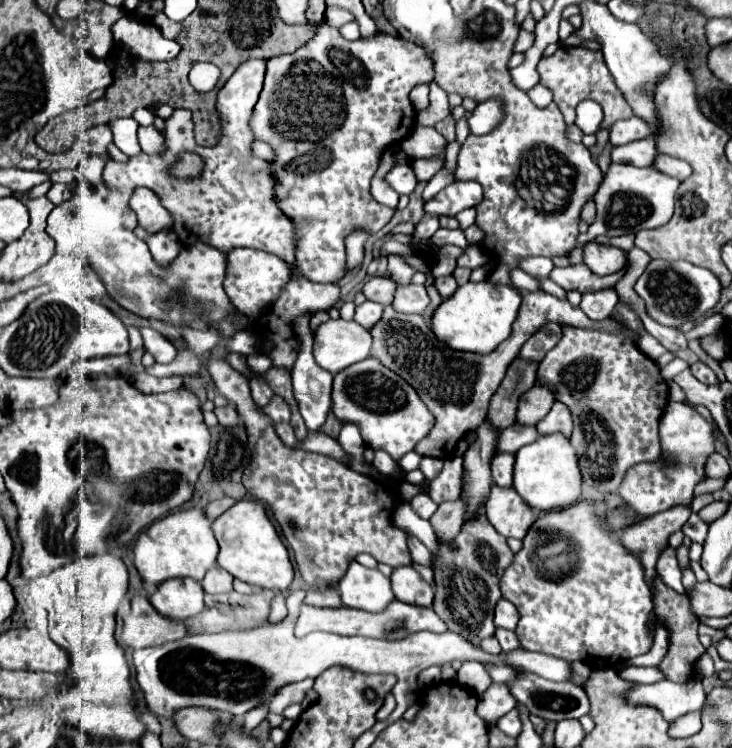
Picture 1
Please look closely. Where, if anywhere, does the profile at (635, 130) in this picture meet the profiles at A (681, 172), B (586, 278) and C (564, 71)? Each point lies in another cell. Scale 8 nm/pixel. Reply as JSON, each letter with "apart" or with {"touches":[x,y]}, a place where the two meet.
{"A":"apart","B":"apart","C":{"touches":[618,121]}}

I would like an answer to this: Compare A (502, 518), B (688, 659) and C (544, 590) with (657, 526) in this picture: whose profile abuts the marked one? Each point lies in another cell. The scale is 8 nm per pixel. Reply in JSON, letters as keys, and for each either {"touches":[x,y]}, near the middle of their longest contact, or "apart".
{"A":"apart","B":{"touches":[653,584]},"C":{"touches":[639,561]}}

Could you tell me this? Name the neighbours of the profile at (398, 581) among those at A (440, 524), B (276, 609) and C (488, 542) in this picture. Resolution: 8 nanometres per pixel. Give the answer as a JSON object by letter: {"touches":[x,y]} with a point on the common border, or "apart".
{"A":"apart","B":"apart","C":{"touches":[433,597]}}

